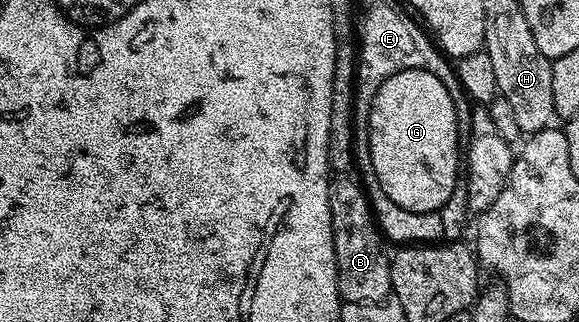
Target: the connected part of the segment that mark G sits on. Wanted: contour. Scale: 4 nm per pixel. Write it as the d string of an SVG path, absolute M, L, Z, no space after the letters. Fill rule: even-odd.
M405 69L401 73L393 73L393 77L389 77L389 81L385 81L373 97L369 129L369 153L373 157L377 181L381 181L385 194L396 205L401 205L401 209L415 213L439 212L445 201L449 201L449 193L453 193L453 185L457 181L457 161L461 157L457 141L457 109L453 105L453 97L449 97L449 89L445 89L445 85L441 85L441 81L425 69Z

